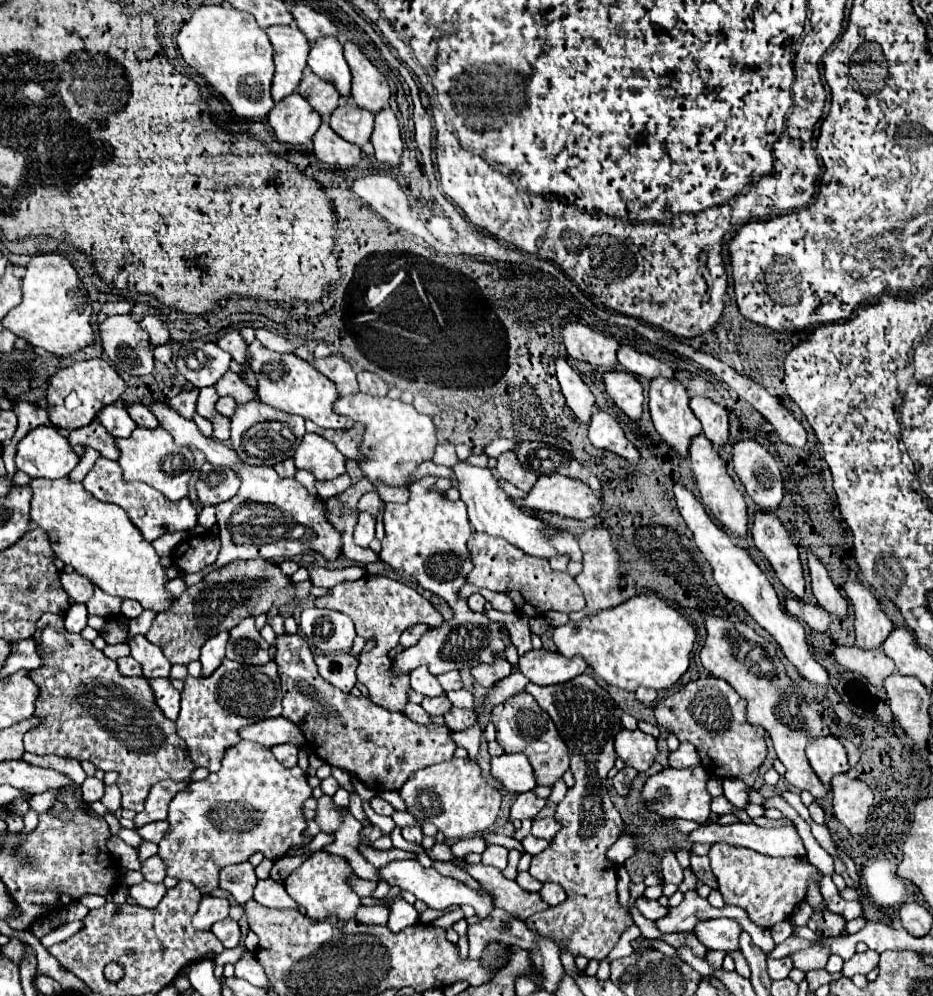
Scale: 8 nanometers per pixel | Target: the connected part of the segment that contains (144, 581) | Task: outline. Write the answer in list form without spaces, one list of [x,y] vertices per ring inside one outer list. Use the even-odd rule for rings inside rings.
[[[70,476],[60,480],[32,480],[28,486],[32,490],[30,518],[48,532],[50,548],[64,564],[90,578],[106,594],[138,600],[144,608],[156,612],[168,610],[174,598],[164,590],[168,578],[164,576],[160,558],[120,506],[96,500],[82,482],[74,482]]]

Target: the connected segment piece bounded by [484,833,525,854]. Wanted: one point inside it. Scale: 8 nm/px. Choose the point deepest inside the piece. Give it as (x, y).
(510, 843)

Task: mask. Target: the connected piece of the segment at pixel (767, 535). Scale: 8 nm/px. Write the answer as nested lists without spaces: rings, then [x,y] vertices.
[[[756,512],[752,524],[752,538],[756,548],[772,564],[778,580],[796,598],[804,596],[804,576],[798,558],[798,548],[792,544],[786,528],[770,512]]]

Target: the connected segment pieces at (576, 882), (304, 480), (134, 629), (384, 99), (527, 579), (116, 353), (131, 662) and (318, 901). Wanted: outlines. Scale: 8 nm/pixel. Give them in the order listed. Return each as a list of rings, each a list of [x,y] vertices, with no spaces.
[[[580,674],[578,678],[572,678],[570,682],[556,684],[556,686],[536,686],[536,684],[526,684],[524,688],[528,694],[532,694],[538,702],[538,706],[550,714],[552,722],[556,724],[564,744],[570,750],[570,772],[574,774],[574,786],[568,790],[566,798],[558,804],[556,808],[556,822],[562,824],[558,834],[550,840],[548,848],[532,858],[530,874],[540,880],[540,882],[556,882],[566,890],[566,900],[558,906],[550,906],[548,910],[534,914],[528,918],[526,926],[540,934],[542,938],[550,938],[558,948],[566,948],[572,956],[584,956],[584,958],[596,958],[602,960],[608,956],[608,952],[616,946],[620,940],[620,934],[634,924],[628,912],[624,912],[618,904],[618,894],[616,894],[616,864],[606,858],[608,848],[620,834],[626,830],[624,820],[616,806],[612,804],[608,796],[608,786],[606,786],[606,776],[610,768],[614,766],[616,752],[614,752],[614,736],[622,730],[620,716],[616,712],[614,700],[608,696],[608,692],[588,674]]]
[[[297,470],[295,474],[295,479],[300,482],[311,495],[317,495],[317,491],[315,489],[315,477],[312,473],[308,473],[306,470]]]
[[[144,610],[138,618],[134,618],[134,620],[130,622],[128,634],[130,634],[130,636],[132,636],[132,634],[146,634],[148,628],[152,626],[154,618],[156,618],[156,612],[152,612],[152,610]]]
[[[352,42],[344,44],[344,58],[352,70],[354,102],[372,114],[378,114],[390,100],[390,86],[386,78]]]
[[[474,532],[468,540],[468,550],[472,558],[472,572],[466,576],[466,584],[476,588],[488,588],[492,592],[504,592],[512,598],[516,608],[526,616],[542,616],[546,610],[558,612],[574,612],[586,606],[580,588],[576,586],[574,578],[566,572],[556,572],[548,566],[548,560],[532,558],[504,538],[492,538],[486,534]]]
[[[110,316],[98,326],[104,356],[118,372],[130,376],[150,374],[154,368],[148,334],[128,316]]]
[[[132,656],[120,658],[116,664],[118,664],[118,672],[120,672],[122,676],[142,676],[142,674],[140,674],[140,664],[138,664]]]
[[[318,850],[318,852],[312,852],[302,862],[302,866],[298,866],[284,880],[284,888],[300,906],[306,908],[306,916],[312,920],[324,920],[324,918],[352,920],[356,916],[358,908],[362,906],[360,896],[350,886],[352,876],[354,876],[354,870],[346,858]]]

